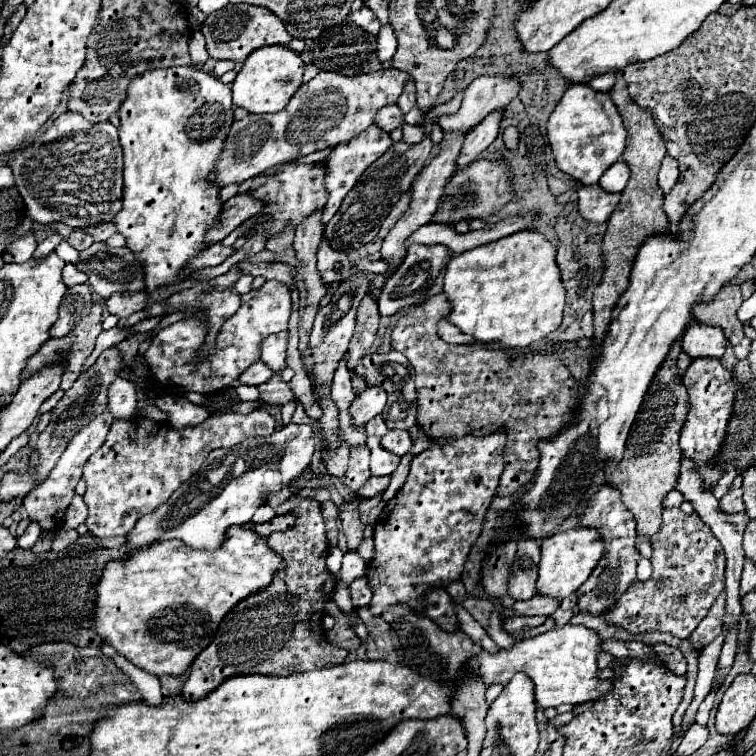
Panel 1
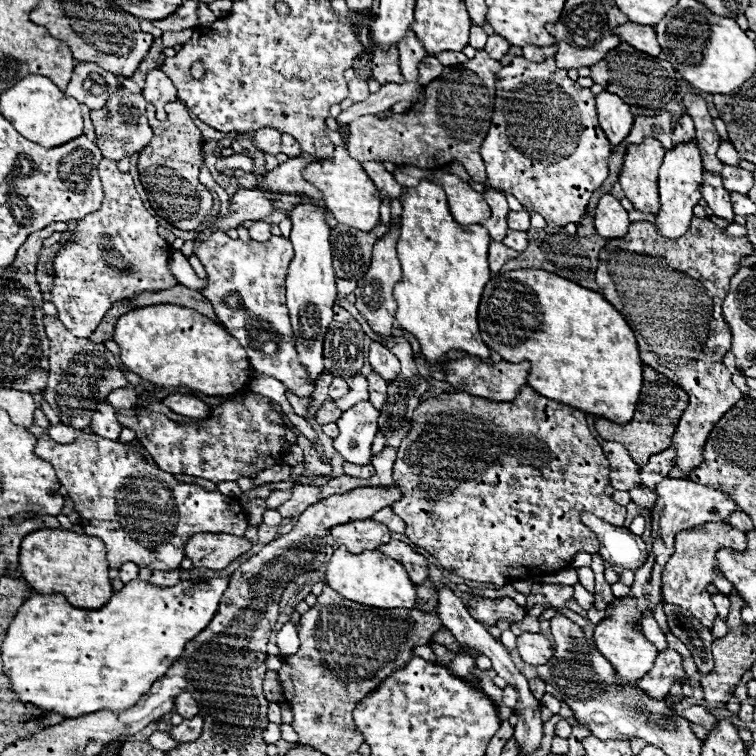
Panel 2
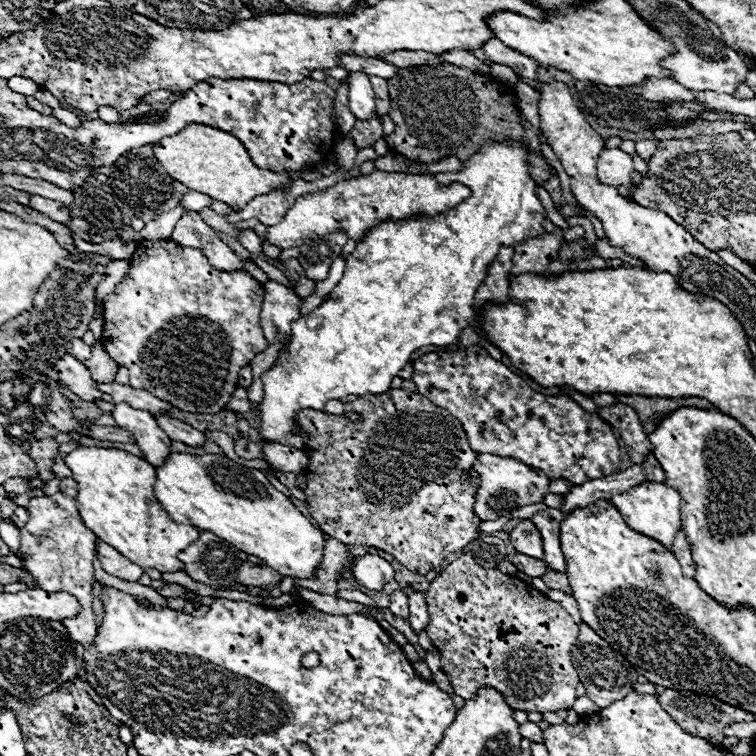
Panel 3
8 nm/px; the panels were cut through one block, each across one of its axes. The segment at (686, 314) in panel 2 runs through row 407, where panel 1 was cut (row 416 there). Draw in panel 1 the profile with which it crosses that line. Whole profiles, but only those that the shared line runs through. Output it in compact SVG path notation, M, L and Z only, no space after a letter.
M696 358L688 366L682 376L682 384L688 388L690 396L690 412L686 424L680 434L680 450L682 456L696 464L704 480L704 488L712 492L724 472L716 472L716 468L708 468L708 460L720 452L720 440L724 440L724 428L728 428L728 420L732 420L732 398L736 396L736 382L730 370L726 370L716 358Z

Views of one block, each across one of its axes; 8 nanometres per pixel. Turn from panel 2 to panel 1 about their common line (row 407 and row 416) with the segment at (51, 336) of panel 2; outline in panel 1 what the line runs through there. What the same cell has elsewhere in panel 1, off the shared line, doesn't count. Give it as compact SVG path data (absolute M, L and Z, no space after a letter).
M108 348L108 350L104 350L98 356L98 360L86 372L82 372L78 376L78 380L72 384L72 388L64 392L64 396L60 398L60 402L52 410L50 424L38 436L40 466L36 468L36 484L40 484L50 474L50 470L54 468L54 464L58 462L58 458L62 456L62 452L66 450L66 446L72 440L72 436L78 434L84 426L88 426L96 416L100 416L106 410L108 388L120 376L120 370L122 370L122 356L120 356L118 348Z

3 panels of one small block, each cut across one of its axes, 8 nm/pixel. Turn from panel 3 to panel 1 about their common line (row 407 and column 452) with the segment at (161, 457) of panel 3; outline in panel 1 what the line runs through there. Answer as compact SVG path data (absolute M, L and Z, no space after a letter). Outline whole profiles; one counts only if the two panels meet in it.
M478 76L468 86L460 110L456 114L442 116L440 126L446 132L468 132L478 122L482 122L486 114L508 106L518 96L518 92L520 84L516 84L516 80L508 80L508 76Z

